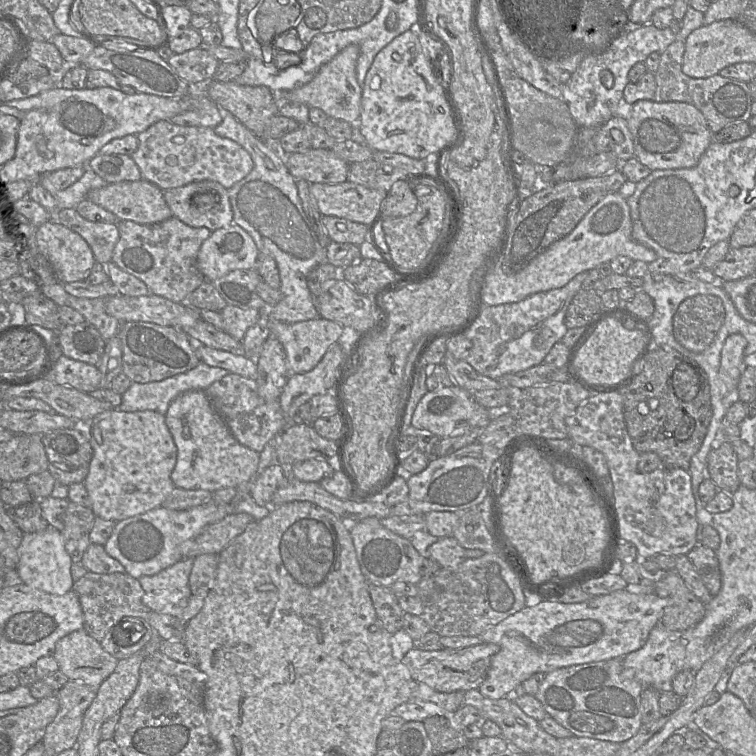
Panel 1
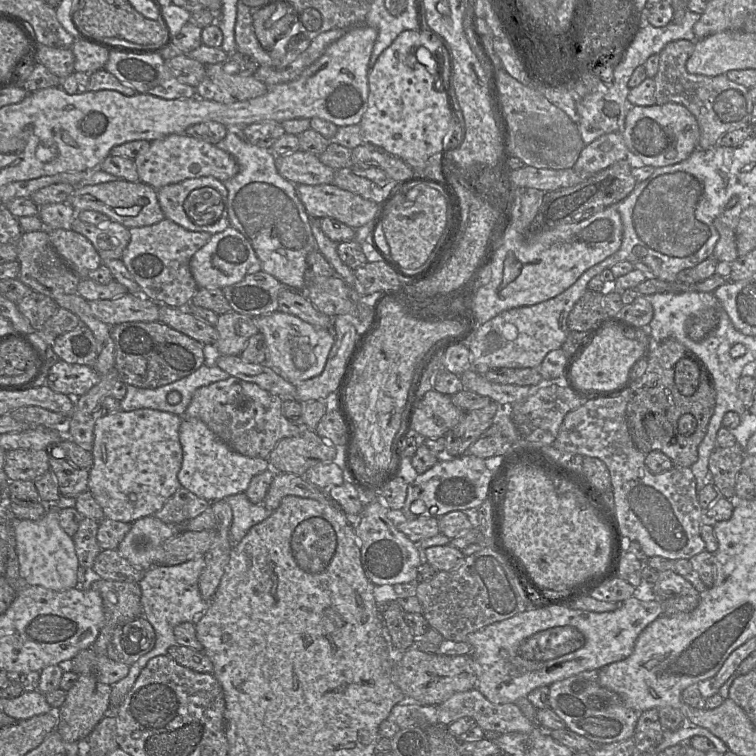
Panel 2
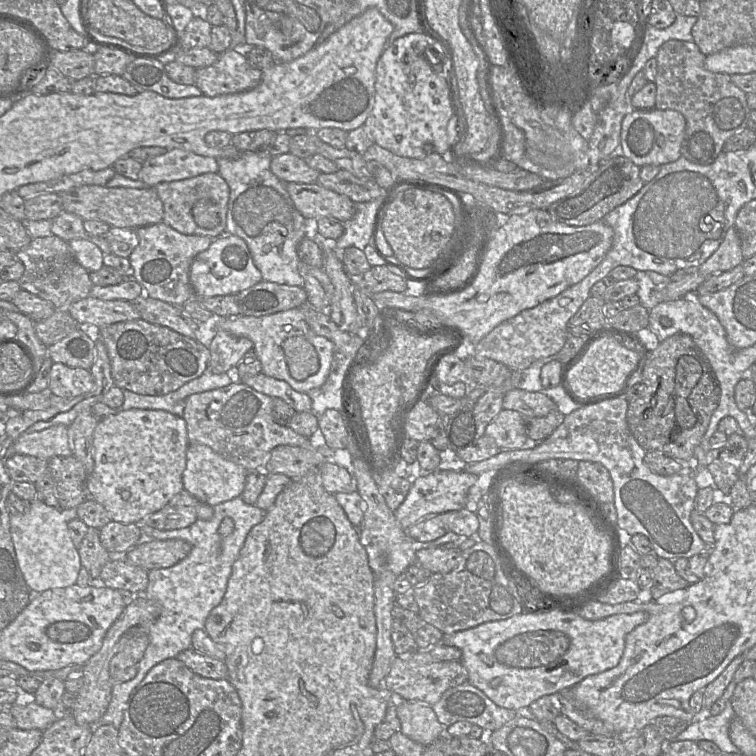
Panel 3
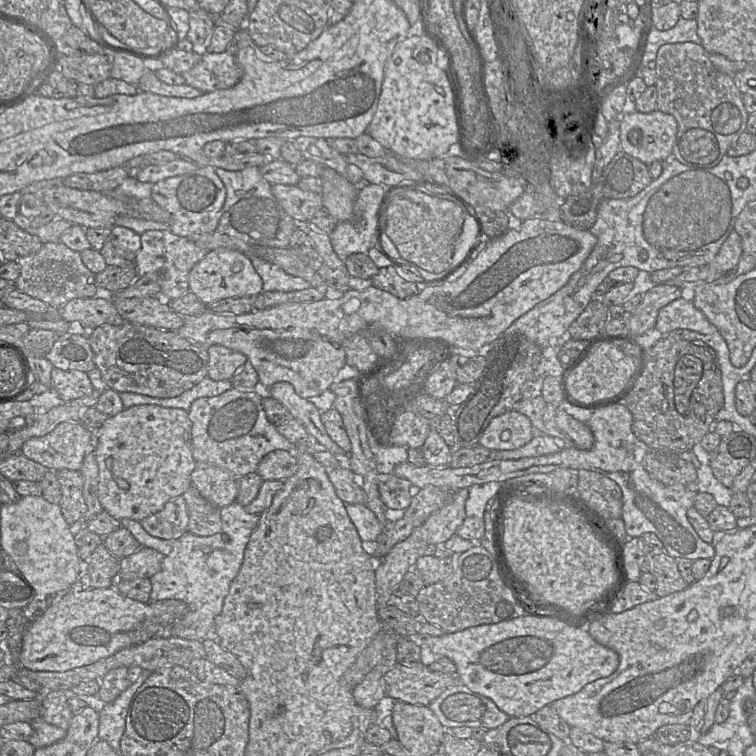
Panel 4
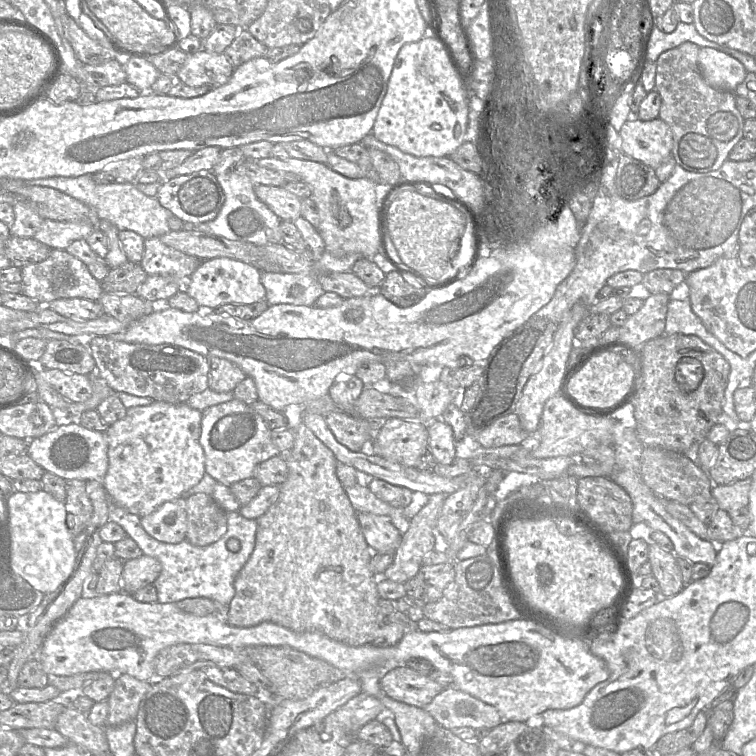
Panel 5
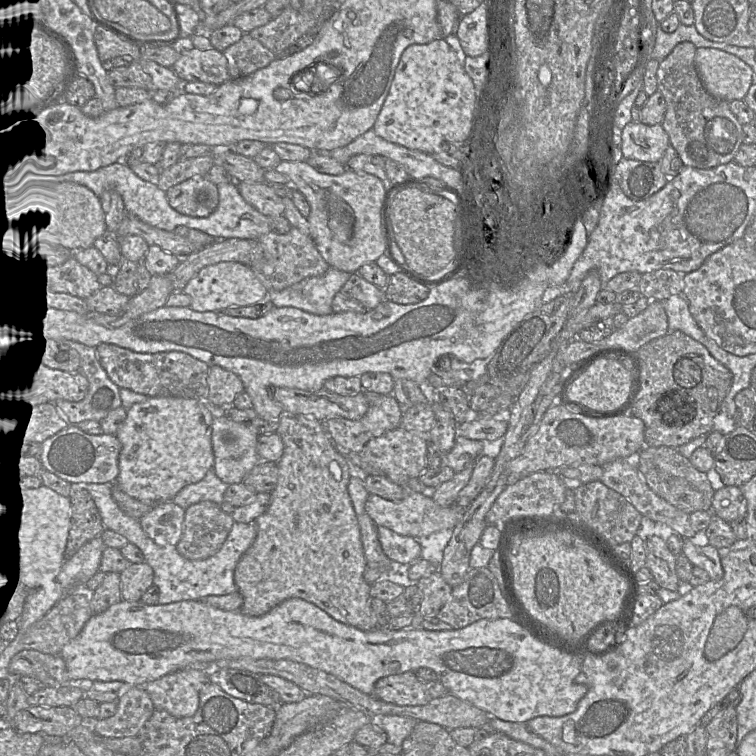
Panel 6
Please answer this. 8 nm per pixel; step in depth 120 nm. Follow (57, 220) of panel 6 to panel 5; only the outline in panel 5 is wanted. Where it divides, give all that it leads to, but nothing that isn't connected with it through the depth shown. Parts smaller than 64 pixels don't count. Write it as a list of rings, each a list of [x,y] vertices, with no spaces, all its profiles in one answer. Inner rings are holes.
[[[45,219],[33,238],[51,249],[65,250],[73,241],[86,239],[93,230],[86,223]]]

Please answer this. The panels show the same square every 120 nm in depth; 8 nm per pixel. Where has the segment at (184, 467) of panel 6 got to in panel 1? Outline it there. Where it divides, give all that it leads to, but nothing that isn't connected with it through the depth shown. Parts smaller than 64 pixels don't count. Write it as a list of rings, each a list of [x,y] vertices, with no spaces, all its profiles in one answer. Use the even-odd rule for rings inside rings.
[[[111,409],[80,426],[85,429],[93,450],[89,471],[83,484],[91,500],[90,508],[96,517],[119,522],[163,504],[175,488],[171,473],[177,460],[177,447],[166,425],[165,415],[150,410],[123,412]]]

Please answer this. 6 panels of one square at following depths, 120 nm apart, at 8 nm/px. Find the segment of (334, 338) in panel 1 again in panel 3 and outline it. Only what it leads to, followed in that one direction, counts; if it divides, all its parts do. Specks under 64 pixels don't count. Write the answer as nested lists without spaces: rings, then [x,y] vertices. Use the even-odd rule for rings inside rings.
[[[299,307],[260,317],[214,317],[205,331],[210,329],[221,329],[238,337],[249,338],[261,362],[261,372],[287,382],[301,393],[318,389],[327,381],[336,354],[334,343],[313,332]]]

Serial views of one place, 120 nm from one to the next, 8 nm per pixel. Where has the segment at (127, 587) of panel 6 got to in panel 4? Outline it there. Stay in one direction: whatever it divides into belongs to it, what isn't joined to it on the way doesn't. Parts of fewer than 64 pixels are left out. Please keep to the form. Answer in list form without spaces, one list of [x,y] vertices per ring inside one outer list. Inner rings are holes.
[[[142,546],[135,553],[119,560],[118,579],[150,579],[161,570],[164,555],[157,550]]]

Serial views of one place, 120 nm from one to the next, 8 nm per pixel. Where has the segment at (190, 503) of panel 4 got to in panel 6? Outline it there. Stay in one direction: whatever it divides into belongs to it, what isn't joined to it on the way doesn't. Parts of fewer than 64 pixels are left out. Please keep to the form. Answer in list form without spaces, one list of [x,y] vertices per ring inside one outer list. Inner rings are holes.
[[[203,501],[185,510],[183,533],[175,546],[188,560],[204,560],[215,555],[225,542],[233,517],[211,501]]]

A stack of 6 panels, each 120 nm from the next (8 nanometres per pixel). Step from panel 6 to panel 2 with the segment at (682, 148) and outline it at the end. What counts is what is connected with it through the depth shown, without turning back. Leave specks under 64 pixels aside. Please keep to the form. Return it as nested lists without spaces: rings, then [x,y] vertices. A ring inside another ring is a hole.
[[[677,40],[668,43],[659,53],[659,70],[655,77],[655,102],[681,104],[696,118],[700,129],[698,148],[709,149],[719,145],[720,138],[727,132],[751,125],[754,103],[749,89],[731,81],[726,75],[704,76],[691,74],[686,69],[686,62],[692,55],[695,41]]]

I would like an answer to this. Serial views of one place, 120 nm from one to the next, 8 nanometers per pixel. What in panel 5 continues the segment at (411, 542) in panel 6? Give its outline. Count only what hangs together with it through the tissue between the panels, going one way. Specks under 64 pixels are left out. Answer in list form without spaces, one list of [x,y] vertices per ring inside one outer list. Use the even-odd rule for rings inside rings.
[[[357,512],[362,533],[373,553],[394,553],[402,533],[393,525],[391,518],[366,512]]]

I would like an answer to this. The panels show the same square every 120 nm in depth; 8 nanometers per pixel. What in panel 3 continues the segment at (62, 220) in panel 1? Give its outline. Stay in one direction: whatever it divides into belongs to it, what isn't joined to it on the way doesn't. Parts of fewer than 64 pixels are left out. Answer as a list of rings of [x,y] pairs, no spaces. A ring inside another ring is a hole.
[[[110,227],[102,235],[89,237],[103,254],[113,254],[122,258],[129,258],[139,243],[136,229],[129,228]]]

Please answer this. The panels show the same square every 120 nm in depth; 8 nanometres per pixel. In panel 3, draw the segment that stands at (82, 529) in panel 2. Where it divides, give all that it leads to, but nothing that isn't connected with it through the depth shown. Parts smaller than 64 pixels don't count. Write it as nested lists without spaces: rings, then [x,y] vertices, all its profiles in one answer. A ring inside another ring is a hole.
[[[89,527],[78,551],[82,567],[94,582],[99,582],[102,568],[113,557],[101,544],[99,529]]]

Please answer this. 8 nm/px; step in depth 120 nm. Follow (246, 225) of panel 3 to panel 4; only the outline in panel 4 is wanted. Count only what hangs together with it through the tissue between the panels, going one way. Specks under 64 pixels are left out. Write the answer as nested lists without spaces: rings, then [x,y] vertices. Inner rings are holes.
[[[248,167],[240,171],[215,168],[214,172],[226,188],[226,199],[216,232],[240,239],[248,245],[287,248],[297,226],[282,208],[271,191],[271,184],[260,173],[261,167]],[[257,256],[249,257],[255,271],[263,281],[263,291],[297,291],[310,287],[310,284],[297,276],[288,274],[275,264]]]

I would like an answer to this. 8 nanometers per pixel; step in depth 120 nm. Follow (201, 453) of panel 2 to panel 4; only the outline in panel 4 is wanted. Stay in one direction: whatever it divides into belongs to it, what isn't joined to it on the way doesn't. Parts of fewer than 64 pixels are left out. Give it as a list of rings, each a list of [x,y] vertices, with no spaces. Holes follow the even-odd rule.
[[[197,463],[191,473],[191,484],[203,498],[218,508],[236,502],[237,478],[222,468]]]

